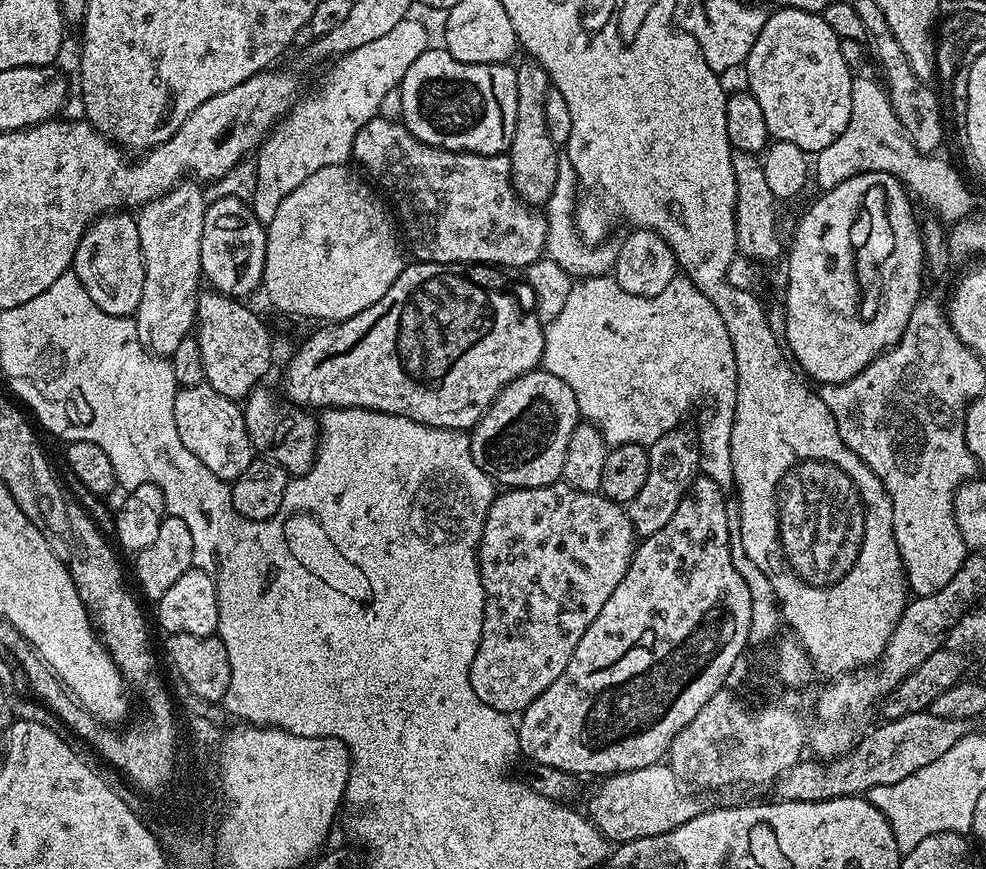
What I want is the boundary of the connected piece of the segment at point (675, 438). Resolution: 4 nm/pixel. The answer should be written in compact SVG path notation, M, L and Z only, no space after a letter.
M685 430L667 432L658 442L647 445L650 458L650 474L646 474L646 483L642 485L642 491L638 498L634 498L626 506L626 511L632 529L637 537L653 536L670 522L674 510L678 510L678 502L687 494L700 472L700 449L697 441Z

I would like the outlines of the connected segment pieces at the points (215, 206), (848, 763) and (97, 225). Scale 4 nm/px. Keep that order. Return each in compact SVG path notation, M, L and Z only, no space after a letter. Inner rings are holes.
M217 196L204 209L200 270L215 291L233 298L248 298L261 287L266 262L266 226L254 214L251 203L238 196Z
M931 711L884 720L873 732L865 731L845 756L827 762L816 758L801 759L799 764L790 766L790 770L776 779L774 789L780 800L833 800L839 796L860 796L874 786L902 782L902 778L922 770L922 766L930 766L934 758L942 758L942 754L969 731L969 721L938 718Z
M109 210L97 216L76 247L71 271L82 282L86 294L106 314L131 317L142 302L144 259L142 242L138 242L138 226L135 215L124 210ZM128 215L128 216L127 216Z

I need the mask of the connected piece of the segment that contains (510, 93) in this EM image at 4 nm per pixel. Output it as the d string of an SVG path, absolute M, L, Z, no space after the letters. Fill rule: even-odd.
M430 46L401 78L402 123L405 128L435 148L451 152L473 152L483 156L507 153L514 138L514 118L518 114L518 86L515 67L508 64L467 64L458 62L443 47Z

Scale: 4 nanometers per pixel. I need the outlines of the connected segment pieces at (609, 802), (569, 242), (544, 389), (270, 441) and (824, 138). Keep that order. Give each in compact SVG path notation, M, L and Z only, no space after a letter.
M664 762L629 772L613 772L612 775L603 777L597 784L600 785L593 790L592 797L588 800L586 815L593 826L612 842L666 834L690 822L702 811L699 798L691 796L696 794L685 790L682 781Z
M562 156L559 160L558 182L555 183L554 194L548 203L548 226L547 242L545 253L549 259L558 263L564 270L572 274L573 277L583 278L585 276L607 275L616 263L616 248L611 246L600 246L594 250L587 246L589 244L576 228L576 210L578 199L576 200L576 188L579 187L579 180L572 162L567 156Z
M543 370L527 372L500 389L495 402L471 429L474 462L505 489L555 484L563 477L570 436L581 420L574 390L562 378Z
M260 384L253 388L242 404L248 440L253 451L263 459L278 462L293 477L304 476L312 468L319 451L319 421L299 405L284 400L277 404L273 394L264 387Z
M780 8L769 15L746 61L751 94L758 98L772 140L794 142L815 154L830 146L850 122L853 69L842 56L840 37L823 15Z

